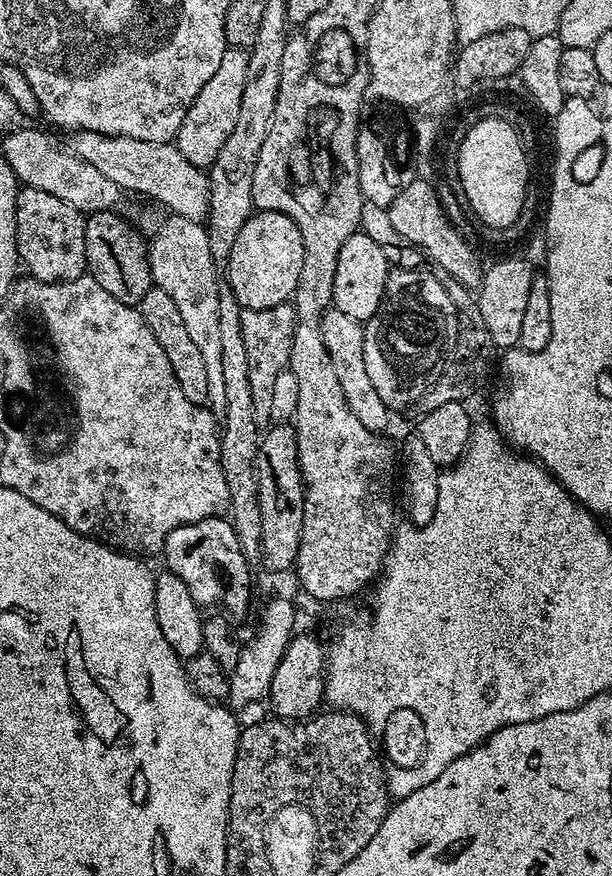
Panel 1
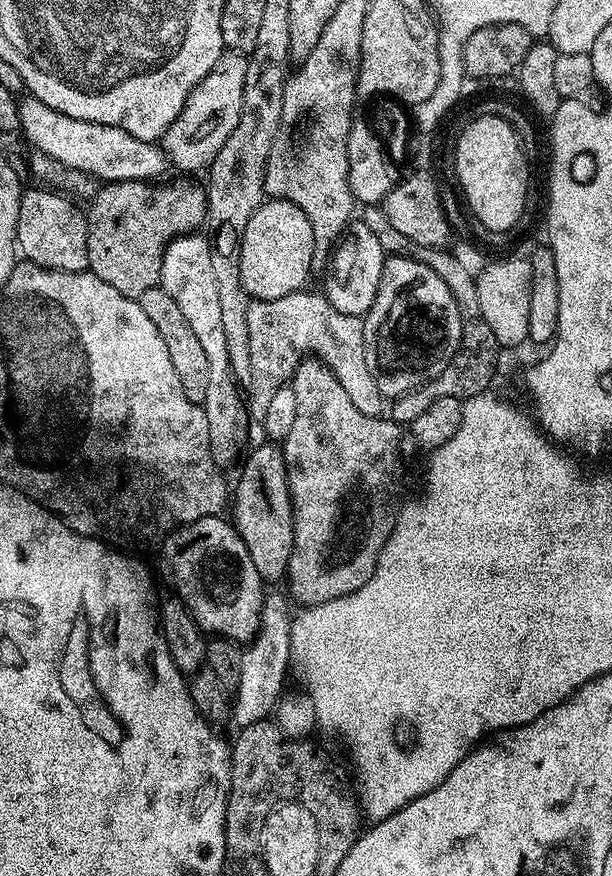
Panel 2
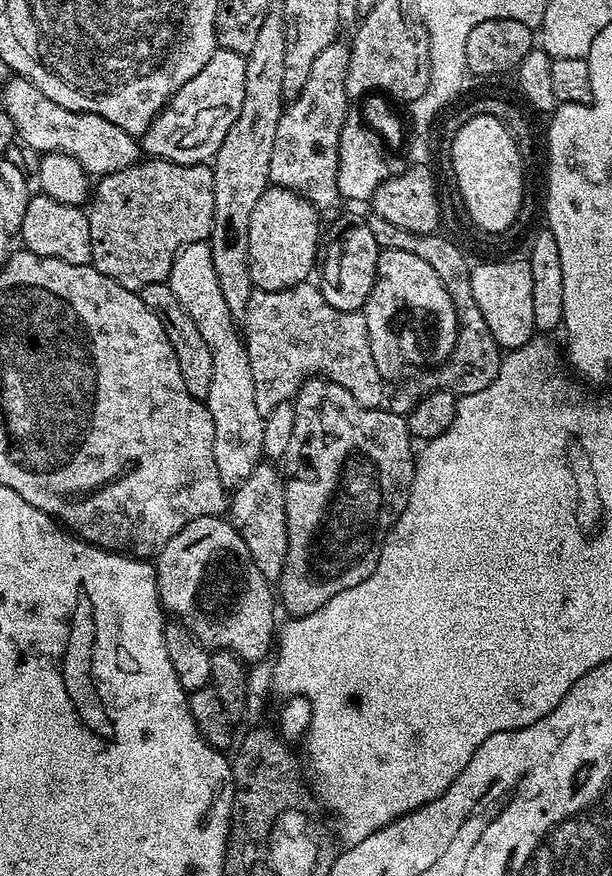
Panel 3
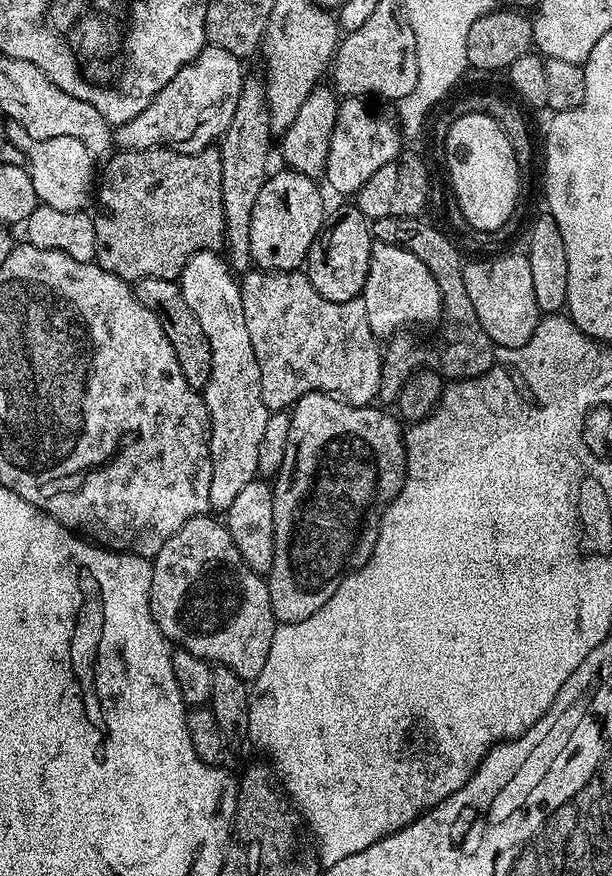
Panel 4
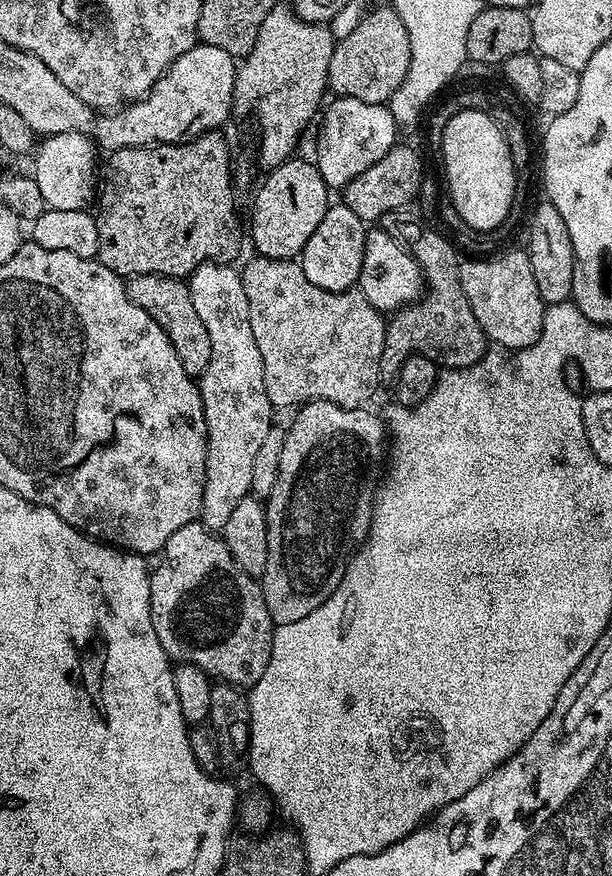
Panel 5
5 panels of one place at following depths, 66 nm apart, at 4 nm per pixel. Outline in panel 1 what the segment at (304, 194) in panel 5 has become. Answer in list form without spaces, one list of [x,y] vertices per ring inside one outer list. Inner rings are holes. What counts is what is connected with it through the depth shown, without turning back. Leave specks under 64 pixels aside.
[[[253,211],[242,230],[238,230],[234,250],[230,250],[226,287],[232,291],[241,309],[266,310],[287,304],[295,297],[303,261],[302,230],[298,230],[290,217],[281,212]]]

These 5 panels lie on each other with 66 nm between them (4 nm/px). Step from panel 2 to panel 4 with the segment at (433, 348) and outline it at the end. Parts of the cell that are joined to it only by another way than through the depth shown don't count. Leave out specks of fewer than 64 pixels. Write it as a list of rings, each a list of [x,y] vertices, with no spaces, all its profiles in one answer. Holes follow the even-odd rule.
[[[373,243],[362,299],[366,316],[370,318],[370,330],[378,338],[395,337],[405,330],[412,330],[408,328],[415,324],[435,325],[444,310],[438,282],[434,274],[430,274],[426,262],[422,262],[422,258],[414,258],[410,250],[396,244]]]

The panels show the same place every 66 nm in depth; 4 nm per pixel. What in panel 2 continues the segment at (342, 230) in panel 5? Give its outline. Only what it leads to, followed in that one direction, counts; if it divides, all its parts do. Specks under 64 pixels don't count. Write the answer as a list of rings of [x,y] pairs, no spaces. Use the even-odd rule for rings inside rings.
[[[352,222],[345,228],[331,256],[332,265],[328,268],[322,295],[330,302],[330,306],[334,306],[334,310],[340,311],[341,314],[364,317],[370,306],[374,306],[378,282],[382,278],[382,266],[386,259],[382,242],[378,242],[370,226],[363,222]]]

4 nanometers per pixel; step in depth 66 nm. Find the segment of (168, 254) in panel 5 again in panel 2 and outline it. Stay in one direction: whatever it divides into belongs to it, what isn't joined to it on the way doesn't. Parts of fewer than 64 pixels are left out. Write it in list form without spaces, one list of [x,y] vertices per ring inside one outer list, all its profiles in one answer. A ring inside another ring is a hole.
[[[131,180],[130,182],[108,182],[97,191],[96,195],[91,197],[89,208],[86,208],[86,219],[88,222],[88,233],[86,234],[86,250],[88,251],[88,268],[98,278],[102,278],[102,282],[110,282],[110,286],[114,286],[114,290],[118,290],[118,294],[126,294],[133,298],[139,298],[142,294],[146,294],[146,290],[157,287],[160,282],[160,271],[162,270],[162,258],[164,252],[168,248],[168,243],[176,239],[178,236],[186,236],[197,231],[196,228],[205,223],[208,214],[208,197],[205,189],[200,188],[196,184],[172,184],[169,188],[156,188],[155,183],[146,180]]]

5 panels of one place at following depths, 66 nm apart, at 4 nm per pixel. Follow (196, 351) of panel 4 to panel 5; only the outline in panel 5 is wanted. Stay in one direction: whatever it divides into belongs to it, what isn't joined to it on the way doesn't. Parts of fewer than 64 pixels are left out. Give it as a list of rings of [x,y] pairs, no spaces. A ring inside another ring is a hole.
[[[142,274],[133,276],[127,281],[128,297],[170,338],[186,374],[193,378],[203,376],[206,366],[210,366],[210,334],[206,326],[202,326],[202,318],[198,318],[198,310],[194,310],[194,298],[190,298],[190,290],[183,279],[175,276],[159,276],[158,274]]]

